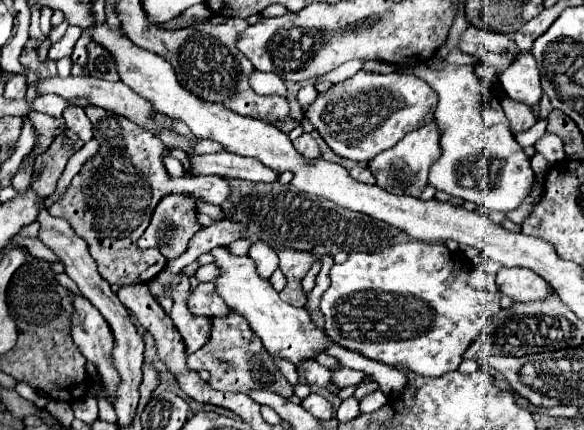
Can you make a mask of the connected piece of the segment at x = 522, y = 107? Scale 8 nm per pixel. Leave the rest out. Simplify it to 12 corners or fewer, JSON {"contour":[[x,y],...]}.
{"contour":[[504,99],[502,109],[514,135],[536,123],[534,109],[514,99]]}

